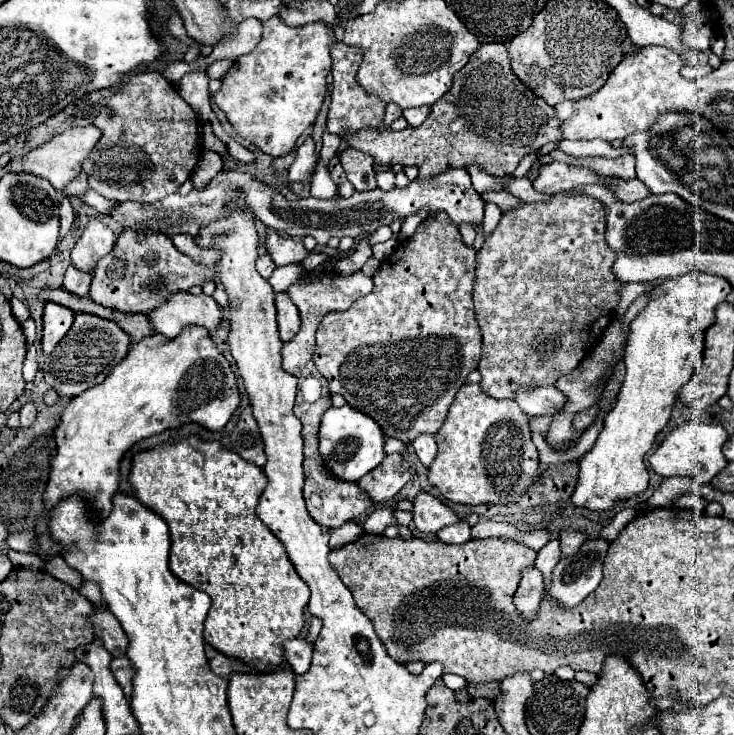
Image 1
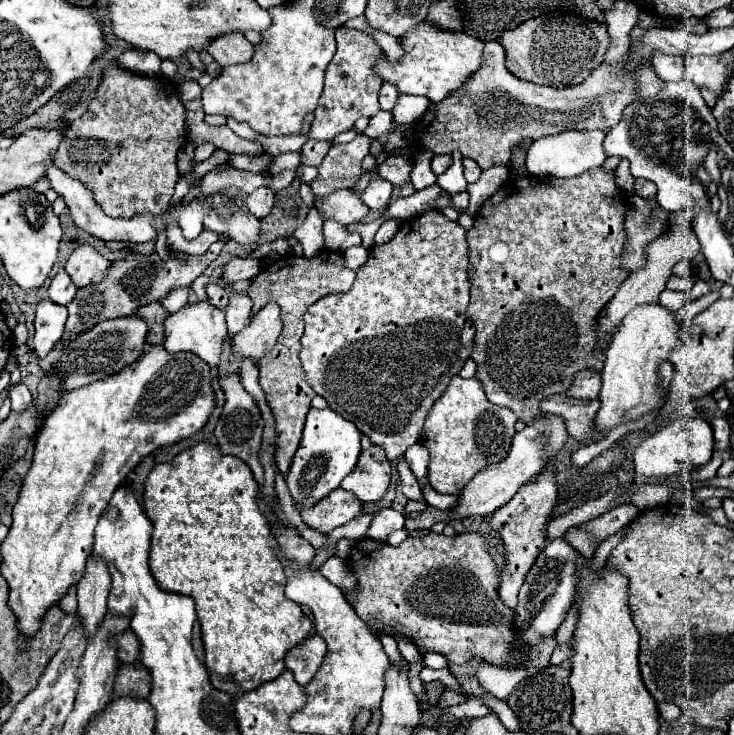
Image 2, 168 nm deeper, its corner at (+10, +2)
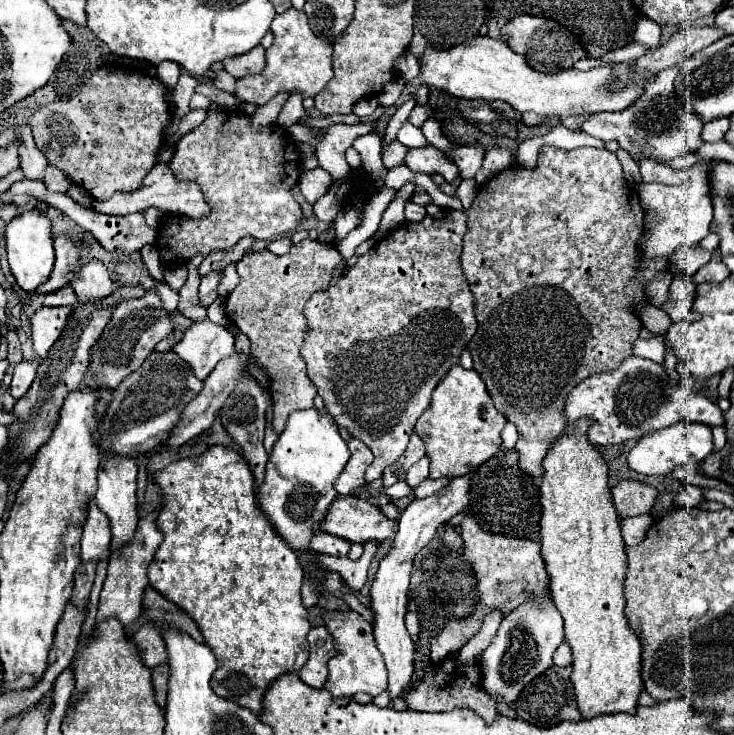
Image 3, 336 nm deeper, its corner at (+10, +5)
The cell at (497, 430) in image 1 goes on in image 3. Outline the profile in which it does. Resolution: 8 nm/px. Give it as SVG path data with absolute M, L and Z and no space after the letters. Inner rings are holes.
M454 365L434 389L430 407L416 423L416 433L424 441L426 455L430 457L430 479L462 477L492 459L502 449L500 431L504 425L506 419L496 411L480 375L474 369Z

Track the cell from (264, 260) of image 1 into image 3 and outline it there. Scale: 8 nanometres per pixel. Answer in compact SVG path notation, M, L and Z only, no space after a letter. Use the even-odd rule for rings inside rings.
M214 271L214 273L208 273L206 277L202 277L202 283L200 283L200 303L204 307L208 307L218 297L218 285L220 285L222 275L224 275L224 271Z

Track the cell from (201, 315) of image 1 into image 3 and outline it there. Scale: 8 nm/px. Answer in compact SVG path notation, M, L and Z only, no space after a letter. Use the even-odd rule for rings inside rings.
M210 319L194 321L174 345L174 353L190 363L196 377L202 381L212 373L220 359L232 355L232 351L234 335L224 325L212 323Z

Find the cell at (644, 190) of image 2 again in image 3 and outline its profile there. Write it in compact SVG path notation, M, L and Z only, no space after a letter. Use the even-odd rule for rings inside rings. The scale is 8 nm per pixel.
M646 159L640 163L640 171L642 171L642 181L644 183L664 183L664 185L680 185L682 181L688 179L686 171L676 171L670 169L662 163L656 163L652 159Z

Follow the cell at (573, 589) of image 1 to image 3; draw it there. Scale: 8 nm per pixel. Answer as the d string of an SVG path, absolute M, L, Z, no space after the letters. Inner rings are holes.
M546 593L540 601L528 599L516 611L510 611L492 641L492 645L482 655L482 665L486 667L482 675L482 687L490 695L504 697L506 703L514 703L516 695L542 671L552 665L552 655L558 645L564 641L564 623L562 615L558 613L552 597Z

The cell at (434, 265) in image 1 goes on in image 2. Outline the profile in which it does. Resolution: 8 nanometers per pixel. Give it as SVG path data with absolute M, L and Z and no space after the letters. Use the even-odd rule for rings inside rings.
M430 210L430 212L424 212L416 218L410 218L410 220L402 220L400 222L400 228L398 232L392 236L390 242L386 244L374 244L370 248L370 254L368 254L368 260L364 266L360 266L356 270L356 280L352 284L352 288L348 292L334 292L334 294L328 294L324 298L320 298L318 302L314 302L308 310L306 310L306 316L304 316L304 322L306 322L306 328L304 328L304 336L302 336L302 348L300 348L300 360L302 360L302 366L304 366L304 372L306 372L306 382L312 386L312 390L326 398L328 406L344 416L346 420L350 420L364 436L370 438L372 444L384 448L386 452L386 458L388 460L394 460L394 458L400 458L408 446L416 444L420 434L422 434L422 426L424 426L424 420L432 408L432 404L440 398L440 394L444 394L444 388L448 386L448 382L452 380L452 376L456 376L466 358L470 356L470 348L472 348L472 338L474 338L474 328L472 324L468 322L468 316L466 316L466 308L468 308L468 294L470 290L470 282L468 282L468 252L466 252L466 230L458 224L458 222L452 222L448 218L444 218L438 210ZM444 346L444 348L442 348ZM420 354L424 356L422 362L416 362L416 356L420 358Z

